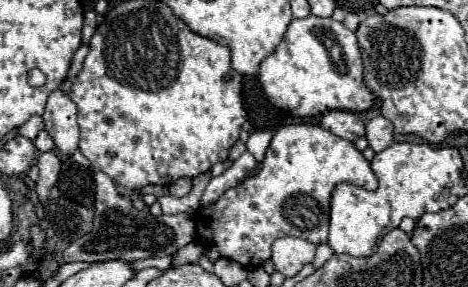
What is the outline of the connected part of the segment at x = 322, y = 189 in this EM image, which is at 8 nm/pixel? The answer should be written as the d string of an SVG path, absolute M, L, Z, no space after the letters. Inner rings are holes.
M283 125L275 133L259 171L249 175L241 185L225 191L217 203L197 211L197 237L213 243L221 257L237 261L247 269L255 269L267 261L271 257L271 243L285 235L301 237L315 245L327 243L331 193L343 181L365 189L377 187L377 177L369 161L351 141L319 125Z

